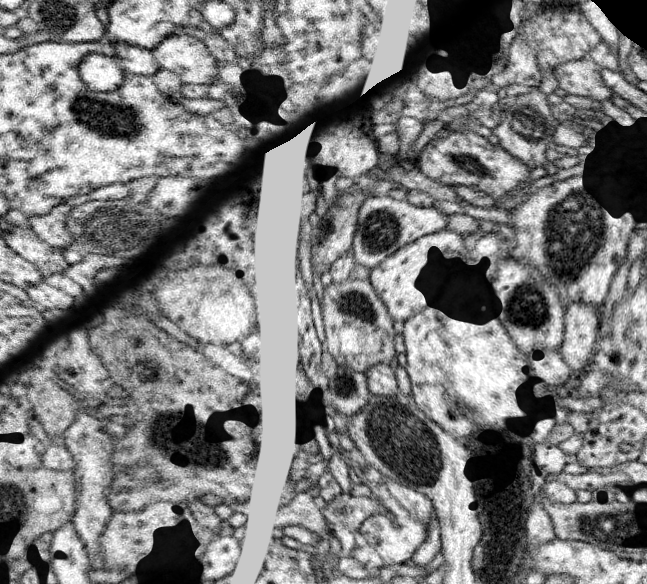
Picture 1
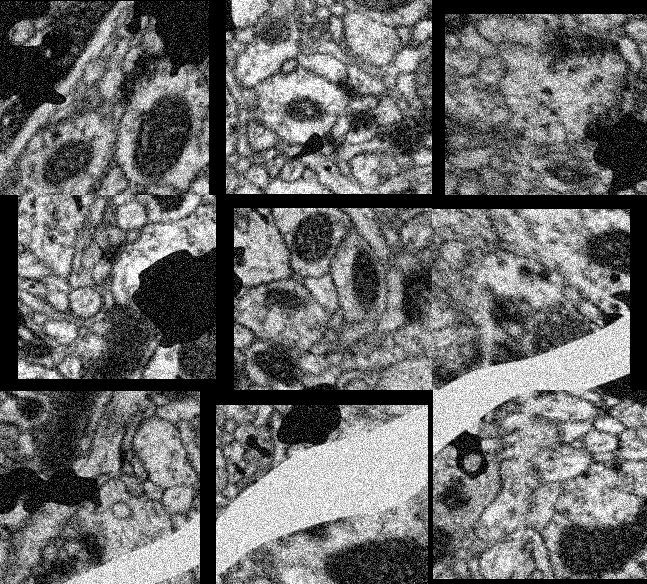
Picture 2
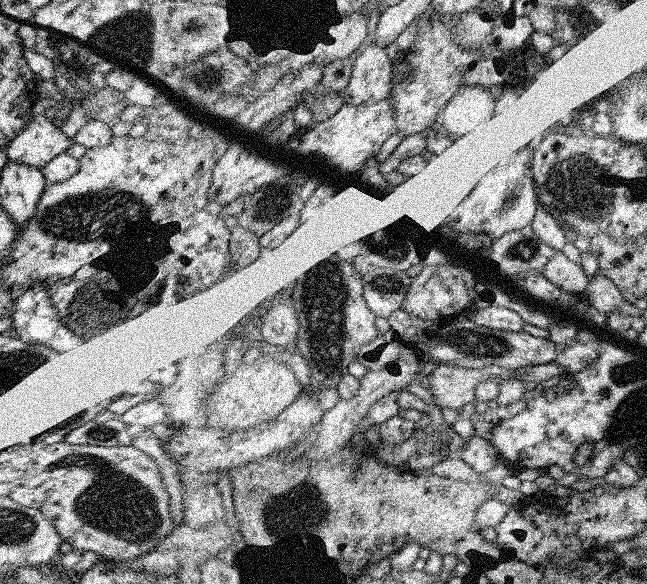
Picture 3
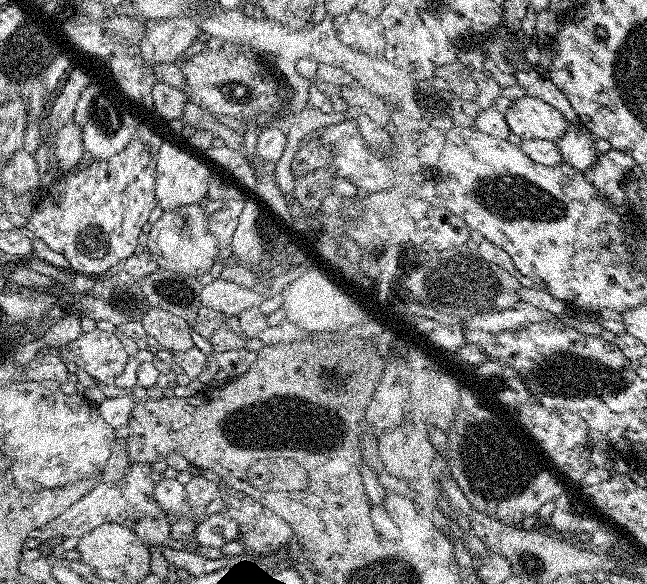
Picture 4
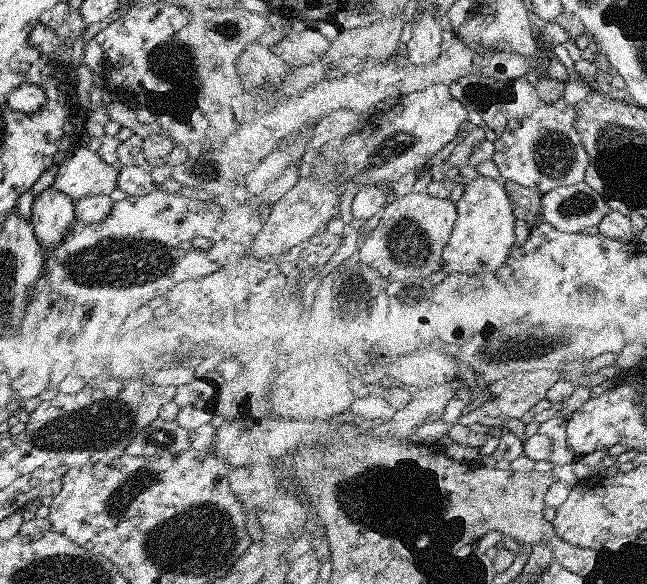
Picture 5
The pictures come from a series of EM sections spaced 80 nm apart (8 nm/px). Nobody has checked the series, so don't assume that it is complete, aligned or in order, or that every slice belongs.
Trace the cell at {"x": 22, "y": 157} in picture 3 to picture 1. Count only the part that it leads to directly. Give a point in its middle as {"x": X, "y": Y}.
{"x": 185, "y": 57}

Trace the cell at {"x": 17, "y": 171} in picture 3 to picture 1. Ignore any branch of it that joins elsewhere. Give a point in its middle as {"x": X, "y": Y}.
{"x": 151, "y": 9}

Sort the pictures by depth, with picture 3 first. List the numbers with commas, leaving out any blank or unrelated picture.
3, 5, 4, 2, 1

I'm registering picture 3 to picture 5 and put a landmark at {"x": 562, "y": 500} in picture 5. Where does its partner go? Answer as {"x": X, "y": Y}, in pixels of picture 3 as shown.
{"x": 501, "y": 515}

